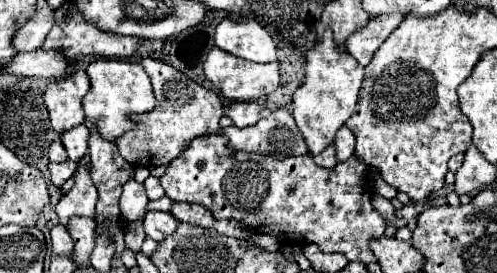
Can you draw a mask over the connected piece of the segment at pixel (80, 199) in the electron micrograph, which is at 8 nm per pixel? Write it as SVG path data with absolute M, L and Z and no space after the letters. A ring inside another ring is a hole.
M79 161L73 189L67 191L55 205L61 225L67 227L71 217L95 217L95 203L97 203L97 189L89 179L89 165L83 165L83 161Z

